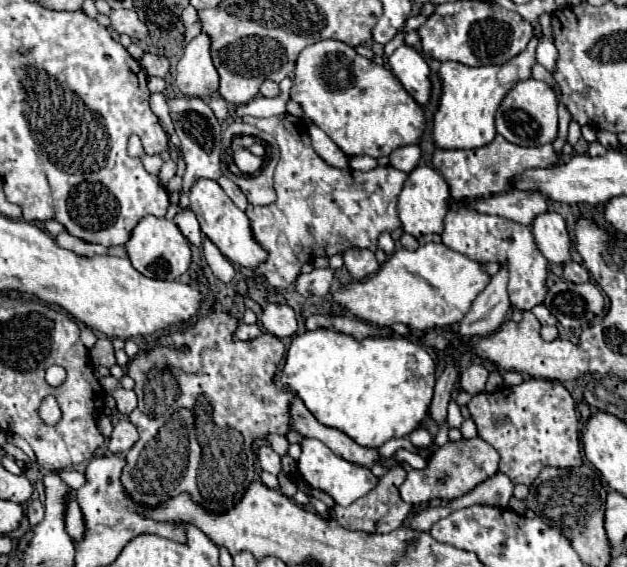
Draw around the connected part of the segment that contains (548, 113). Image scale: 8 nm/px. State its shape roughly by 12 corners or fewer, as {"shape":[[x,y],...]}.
{"shape":[[524,79],[502,99],[496,131],[520,147],[552,143],[558,99]]}

